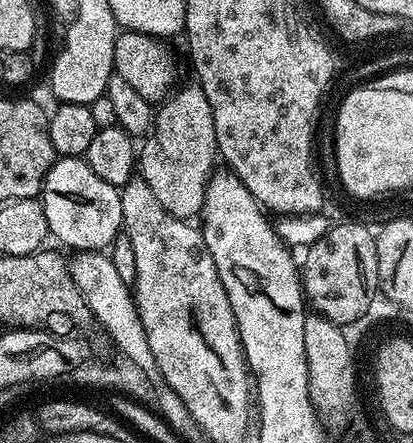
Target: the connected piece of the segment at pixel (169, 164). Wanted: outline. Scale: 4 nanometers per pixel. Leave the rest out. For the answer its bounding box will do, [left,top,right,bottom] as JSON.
[136,82,217,220]

